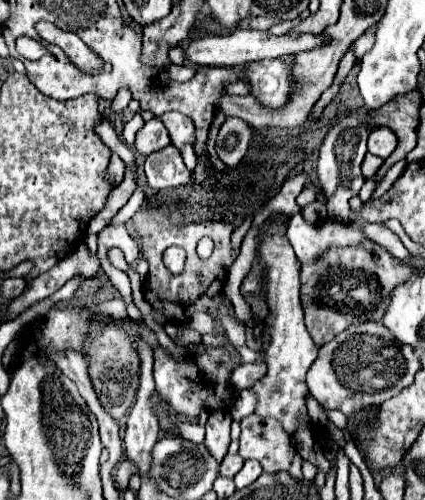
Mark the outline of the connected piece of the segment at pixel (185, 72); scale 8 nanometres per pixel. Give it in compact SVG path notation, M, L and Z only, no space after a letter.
M169 66L167 72L169 72L169 76L173 80L185 82L185 80L191 80L197 74L197 68L191 68L191 66Z

